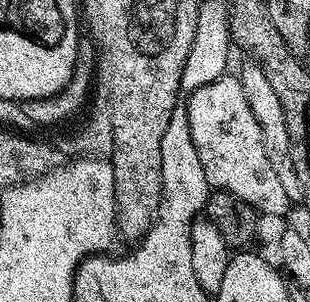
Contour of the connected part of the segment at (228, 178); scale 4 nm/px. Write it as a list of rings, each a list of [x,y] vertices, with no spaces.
[[[227,75],[216,79],[212,83],[208,83],[204,87],[200,87],[195,93],[189,94],[184,101],[186,114],[188,115],[188,128],[192,130],[192,143],[196,143],[196,152],[200,154],[200,163],[204,167],[204,175],[208,179],[211,190],[217,191],[226,189],[232,195],[236,195],[236,199],[244,199],[244,203],[248,203],[251,207],[258,210],[259,214],[270,217],[282,217],[292,208],[292,202],[288,191],[284,191],[284,183],[280,183],[279,177],[276,175],[276,170],[272,168],[272,159],[268,159],[268,151],[266,144],[262,138],[260,131],[260,123],[256,121],[256,115],[252,115],[252,107],[248,107],[248,95],[244,95],[244,87],[241,80],[237,76]]]

